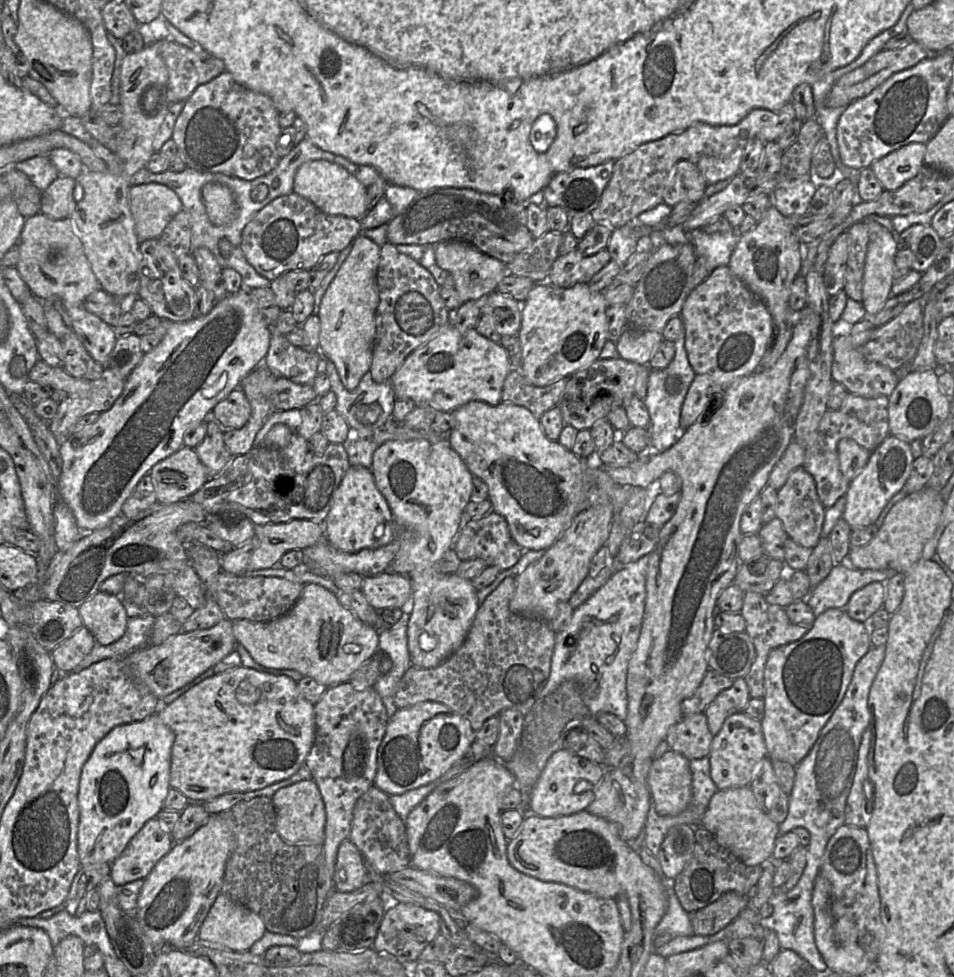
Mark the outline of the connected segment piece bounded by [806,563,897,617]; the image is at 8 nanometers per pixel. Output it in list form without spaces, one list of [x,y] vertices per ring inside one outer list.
[[[835,564],[828,576],[812,589],[807,604],[817,617],[828,609],[845,609],[852,594],[872,582],[885,583],[896,571],[849,569]]]

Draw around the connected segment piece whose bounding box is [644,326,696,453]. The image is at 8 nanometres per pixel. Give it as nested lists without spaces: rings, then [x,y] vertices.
[[[685,328],[674,341],[675,355],[669,365],[662,370],[651,370],[644,404],[650,416],[650,443],[659,453],[673,446],[685,433],[680,426],[681,408],[689,387],[696,375],[691,367],[685,349]]]

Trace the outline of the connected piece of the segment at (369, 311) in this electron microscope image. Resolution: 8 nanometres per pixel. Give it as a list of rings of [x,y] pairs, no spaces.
[[[363,234],[352,242],[352,248],[322,297],[319,309],[319,351],[336,366],[343,386],[354,390],[363,375],[370,371],[376,334],[375,313],[379,304],[376,274],[380,246]]]

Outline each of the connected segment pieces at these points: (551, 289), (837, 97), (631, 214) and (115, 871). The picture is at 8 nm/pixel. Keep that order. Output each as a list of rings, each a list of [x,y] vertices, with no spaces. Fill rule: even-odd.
[[[547,280],[536,281],[521,312],[518,337],[522,347],[521,375],[536,387],[570,377],[599,359],[607,339],[606,310],[603,294],[592,291],[587,283],[561,288]]]
[[[915,41],[899,49],[881,50],[863,65],[844,74],[835,82],[826,97],[826,106],[832,108],[848,106],[853,101],[868,95],[893,74],[915,66],[930,54],[931,52]]]
[[[788,102],[775,111],[753,109],[736,125],[696,123],[680,133],[668,134],[642,144],[632,153],[615,161],[611,179],[602,193],[600,203],[591,212],[595,224],[607,224],[613,229],[636,224],[642,212],[664,203],[662,194],[665,179],[671,168],[681,160],[694,163],[707,185],[734,177],[739,172],[742,156],[752,140],[759,139],[764,143],[776,141],[795,119],[793,104]]]
[[[150,819],[111,863],[111,879],[116,885],[145,879],[173,845],[171,833],[164,829],[159,819]]]

